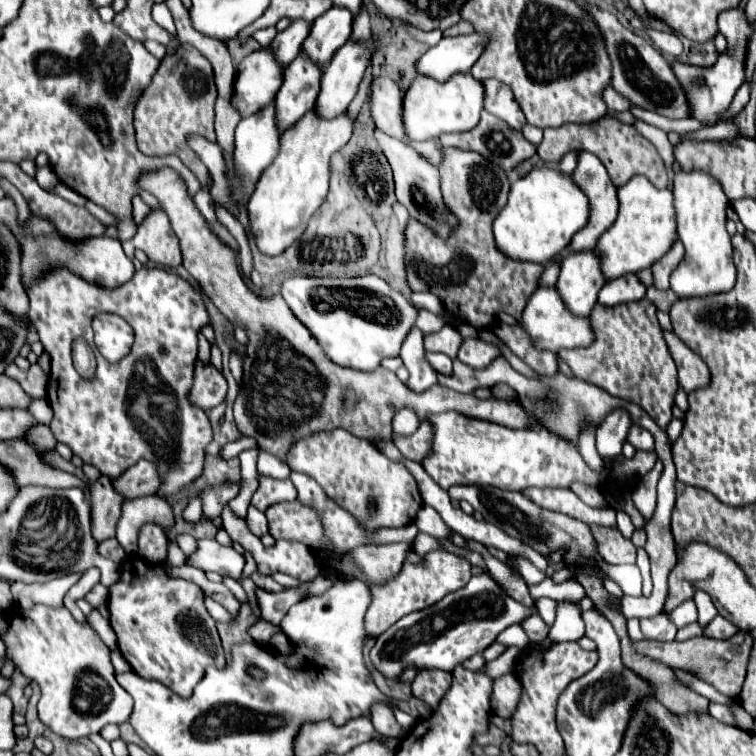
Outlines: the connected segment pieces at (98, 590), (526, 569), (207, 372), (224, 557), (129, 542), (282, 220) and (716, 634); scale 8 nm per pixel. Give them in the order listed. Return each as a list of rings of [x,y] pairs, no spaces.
[[[97,584],[97,586],[85,596],[85,600],[87,600],[93,608],[99,608],[101,602],[107,602],[107,588],[101,586],[101,584]]]
[[[523,556],[513,558],[513,560],[509,562],[509,566],[517,568],[519,574],[523,576],[523,580],[525,580],[527,584],[539,584],[539,582],[545,580],[545,572],[541,572],[539,568],[535,568],[535,566],[533,566],[527,558],[523,558]]]
[[[197,360],[195,382],[189,394],[193,404],[203,410],[209,410],[213,406],[219,406],[225,400],[225,394],[227,394],[225,376],[211,362]]]
[[[199,540],[199,550],[189,556],[187,564],[239,580],[245,568],[245,556],[233,546],[221,546],[217,540]]]
[[[145,496],[139,500],[125,500],[121,504],[121,518],[117,522],[117,540],[127,554],[137,554],[137,536],[143,524],[157,524],[165,532],[169,532],[175,524],[175,516],[169,502]]]
[[[307,112],[299,122],[285,130],[279,138],[279,154],[273,164],[261,174],[255,192],[247,202],[249,230],[255,246],[265,256],[285,252],[309,224],[309,218],[321,206],[329,188],[329,158],[343,148],[353,132],[353,122],[343,114],[333,120],[321,120]]]
[[[715,616],[713,622],[705,628],[705,636],[709,636],[709,638],[717,638],[717,640],[731,638],[735,632],[737,632],[737,628],[735,628],[729,620],[725,620],[723,616]]]

